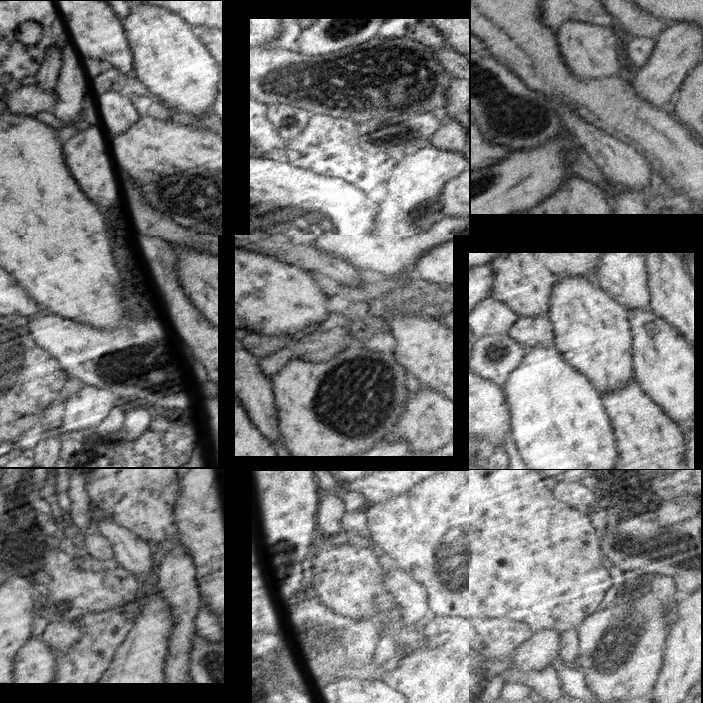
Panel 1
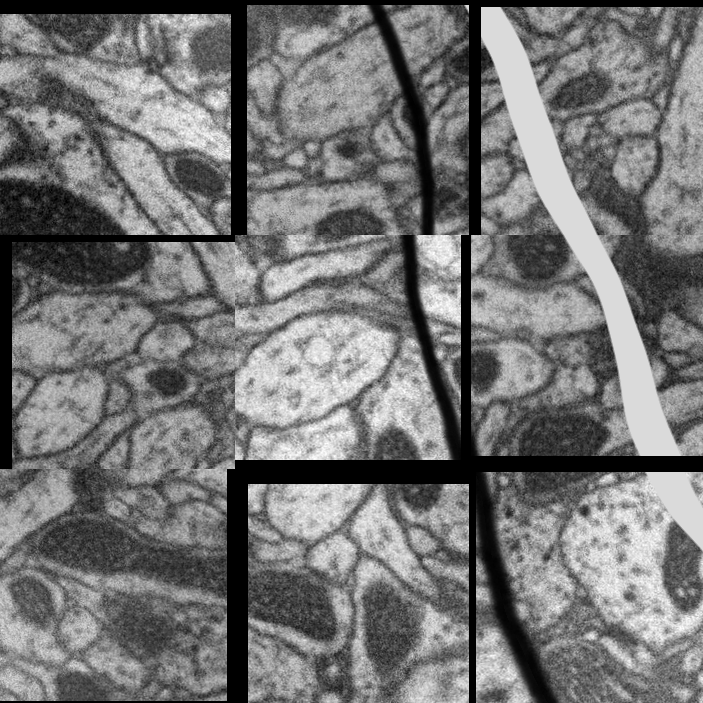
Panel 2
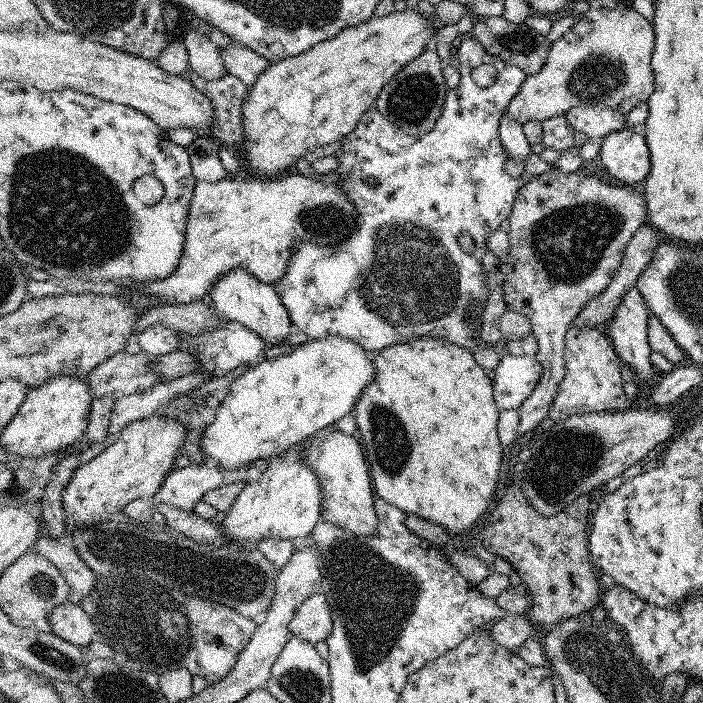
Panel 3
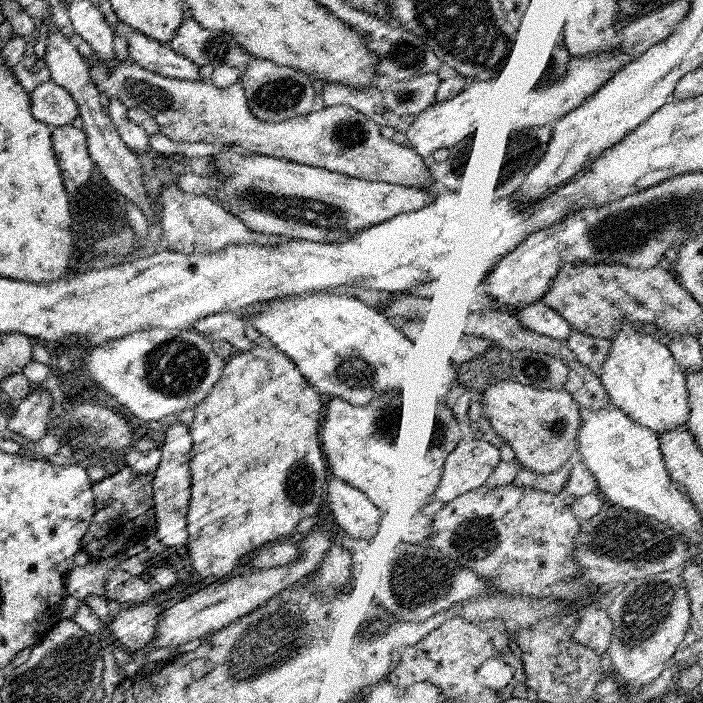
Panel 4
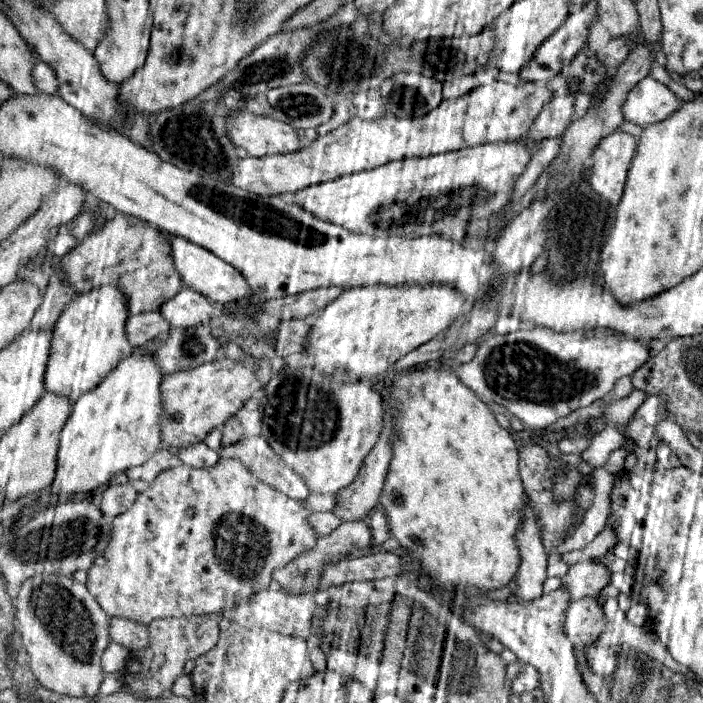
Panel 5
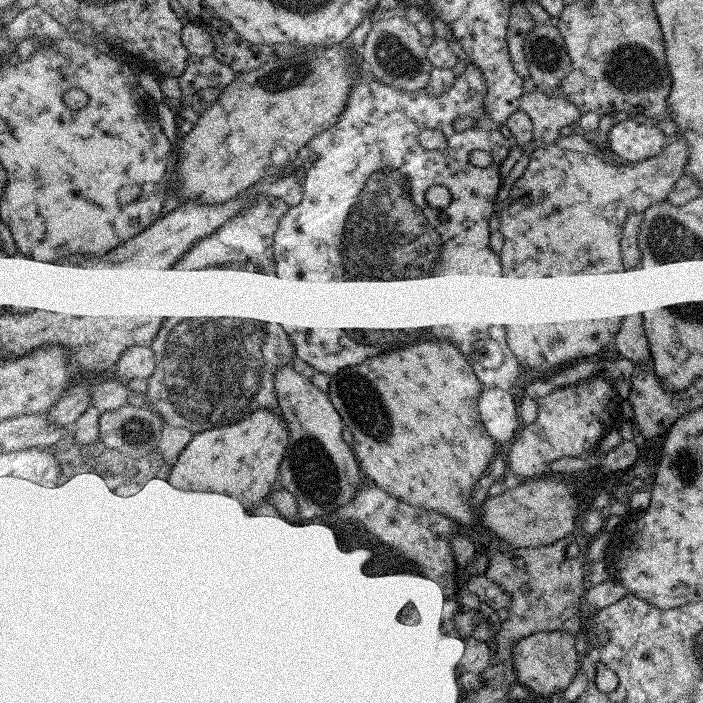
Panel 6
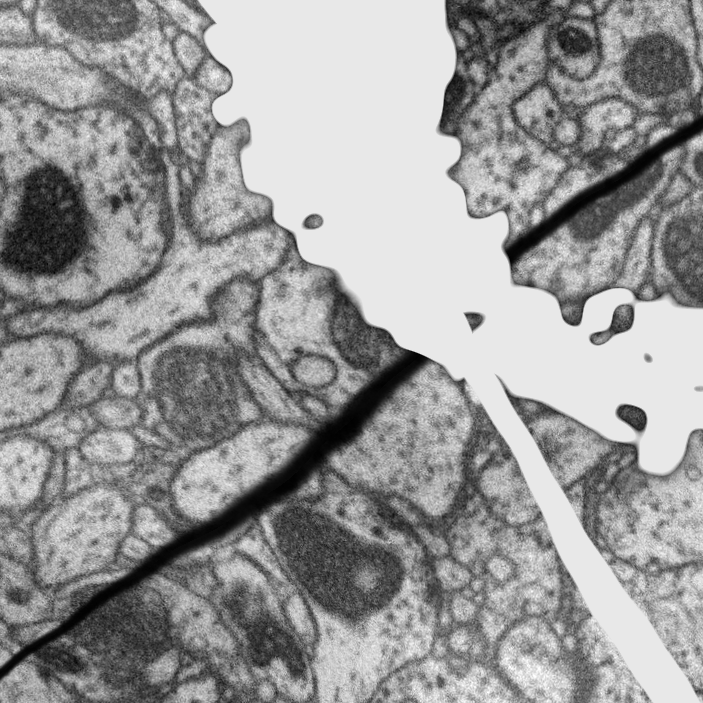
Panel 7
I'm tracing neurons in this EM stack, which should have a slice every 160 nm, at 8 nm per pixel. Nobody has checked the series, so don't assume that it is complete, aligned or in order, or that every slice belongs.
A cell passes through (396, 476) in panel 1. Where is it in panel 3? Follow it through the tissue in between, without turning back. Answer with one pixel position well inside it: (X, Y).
(184, 489)

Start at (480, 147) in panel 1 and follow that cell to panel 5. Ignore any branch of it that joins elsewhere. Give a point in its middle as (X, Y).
(499, 113)

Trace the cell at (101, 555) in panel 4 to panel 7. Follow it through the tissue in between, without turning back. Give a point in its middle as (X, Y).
(536, 590)

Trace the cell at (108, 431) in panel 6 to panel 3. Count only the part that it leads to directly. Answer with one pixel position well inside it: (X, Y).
(143, 404)

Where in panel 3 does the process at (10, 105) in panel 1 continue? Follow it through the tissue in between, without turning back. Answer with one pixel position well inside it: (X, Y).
(596, 123)

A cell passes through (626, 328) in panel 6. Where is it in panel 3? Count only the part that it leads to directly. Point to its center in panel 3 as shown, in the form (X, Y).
(661, 341)

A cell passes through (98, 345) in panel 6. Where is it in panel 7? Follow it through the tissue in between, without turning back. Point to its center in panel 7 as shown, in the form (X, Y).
(121, 327)

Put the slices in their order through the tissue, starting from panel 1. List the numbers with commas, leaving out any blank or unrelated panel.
1, 5, 4, 2, 3, 7, 6

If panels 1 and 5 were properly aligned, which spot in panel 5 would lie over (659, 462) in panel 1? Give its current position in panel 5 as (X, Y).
(27, 442)

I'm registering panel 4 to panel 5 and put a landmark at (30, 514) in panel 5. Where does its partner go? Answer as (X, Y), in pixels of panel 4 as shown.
(683, 517)

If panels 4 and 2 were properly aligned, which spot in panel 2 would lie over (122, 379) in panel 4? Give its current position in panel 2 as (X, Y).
(538, 382)

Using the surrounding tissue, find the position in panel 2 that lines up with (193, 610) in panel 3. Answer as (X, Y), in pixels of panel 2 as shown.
(183, 611)

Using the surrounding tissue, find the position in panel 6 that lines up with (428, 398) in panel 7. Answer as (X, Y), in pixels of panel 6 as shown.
(461, 430)

